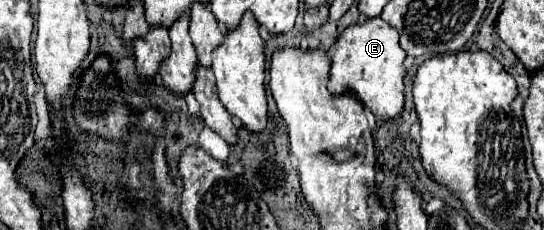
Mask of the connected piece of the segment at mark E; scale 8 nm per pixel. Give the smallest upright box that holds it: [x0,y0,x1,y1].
[328,18,404,124]

